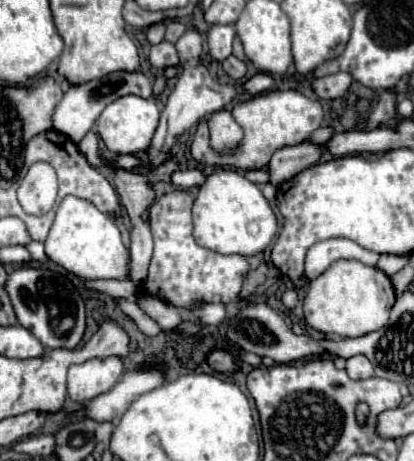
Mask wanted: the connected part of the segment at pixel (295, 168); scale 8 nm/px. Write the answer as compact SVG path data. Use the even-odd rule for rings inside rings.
M310 142L280 148L278 152L274 152L274 156L270 158L270 164L268 164L270 184L280 186L282 182L294 178L298 172L302 172L310 164L318 162L320 154L322 154L322 148L318 144L310 144Z

